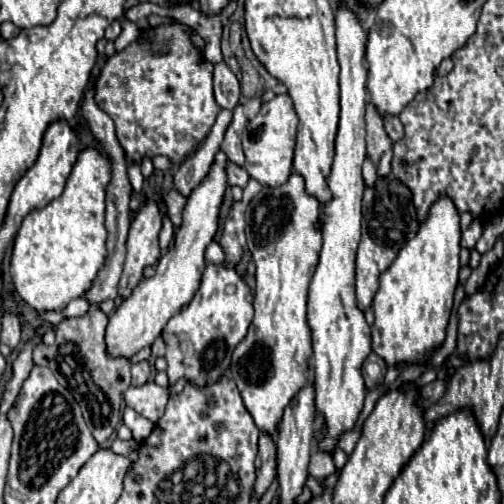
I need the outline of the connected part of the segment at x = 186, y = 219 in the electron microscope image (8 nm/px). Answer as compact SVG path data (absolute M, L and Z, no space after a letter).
M218 152L214 156L214 164L210 166L208 174L186 198L186 206L182 212L182 226L176 232L174 246L158 260L156 274L152 278L144 278L134 288L132 296L128 296L110 316L110 324L106 328L106 346L112 356L132 358L138 350L152 346L152 342L160 336L166 322L172 316L176 316L184 306L188 306L188 302L196 294L196 288L200 286L206 268L204 252L218 232L220 208L228 188L228 176L226 176L228 162L230 160L228 156L224 156L224 152Z

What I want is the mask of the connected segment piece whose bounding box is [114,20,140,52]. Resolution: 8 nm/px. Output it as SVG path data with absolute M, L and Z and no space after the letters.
M124 20L122 22L122 31L119 37L114 41L116 52L124 50L132 42L138 38L140 28L136 26L136 22L130 22L130 20Z

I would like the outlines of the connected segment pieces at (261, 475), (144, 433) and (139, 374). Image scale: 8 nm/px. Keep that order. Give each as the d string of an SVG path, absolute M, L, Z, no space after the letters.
M260 434L260 452L256 456L256 482L252 496L260 500L276 478L276 444L268 434Z
M126 408L124 410L124 424L132 430L132 436L136 442L142 442L150 436L154 424L150 420L146 420L144 416L140 416L138 412L134 412L132 408Z
M148 362L132 364L132 386L142 386L148 380L148 374L150 374Z

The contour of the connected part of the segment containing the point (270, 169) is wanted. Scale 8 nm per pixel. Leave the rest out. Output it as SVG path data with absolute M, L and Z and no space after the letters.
M280 94L280 96L274 96L270 102L264 102L260 112L254 116L254 120L248 122L242 136L242 146L246 154L244 168L262 186L274 188L284 184L290 178L296 130L298 130L298 120L292 106L292 98L288 94Z

